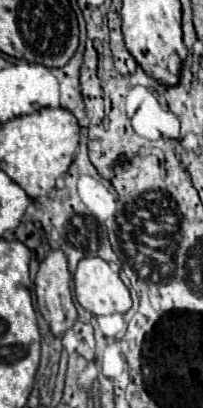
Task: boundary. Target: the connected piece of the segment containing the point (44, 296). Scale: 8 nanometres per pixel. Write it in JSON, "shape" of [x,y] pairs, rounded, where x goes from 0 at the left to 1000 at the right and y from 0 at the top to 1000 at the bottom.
{"shape":[[[266,610],[197,645],[177,674],[177,728],[187,762],[236,787],[266,821],[305,826],[384,777],[355,718],[345,718],[355,674],[335,664],[335,630],[315,615]]]}

